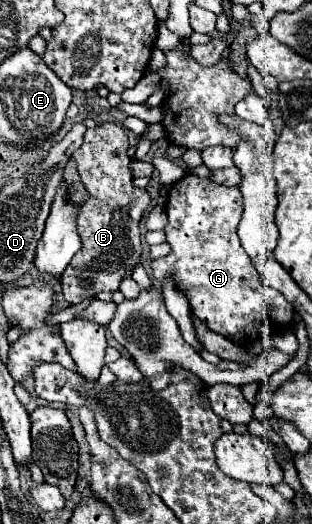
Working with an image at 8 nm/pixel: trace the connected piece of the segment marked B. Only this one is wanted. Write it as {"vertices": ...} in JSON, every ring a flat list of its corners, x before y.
{"vertices":[[100,123,96,129,88,129,84,133,82,147,72,155,88,191,88,199,80,205,76,219,82,249,62,273,62,291,70,305,78,305,102,291,118,291,120,281,130,277,134,267,140,263,140,219,150,203,150,197,146,189,132,185,130,157,126,153,128,145,126,129,120,123]]}

